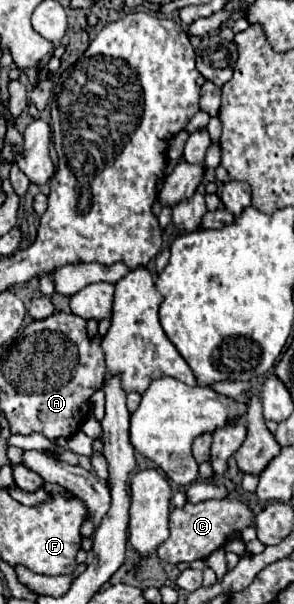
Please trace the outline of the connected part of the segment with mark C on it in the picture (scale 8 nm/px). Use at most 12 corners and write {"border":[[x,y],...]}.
{"border":[[233,498],[173,508],[163,562],[205,560],[253,526]]}

